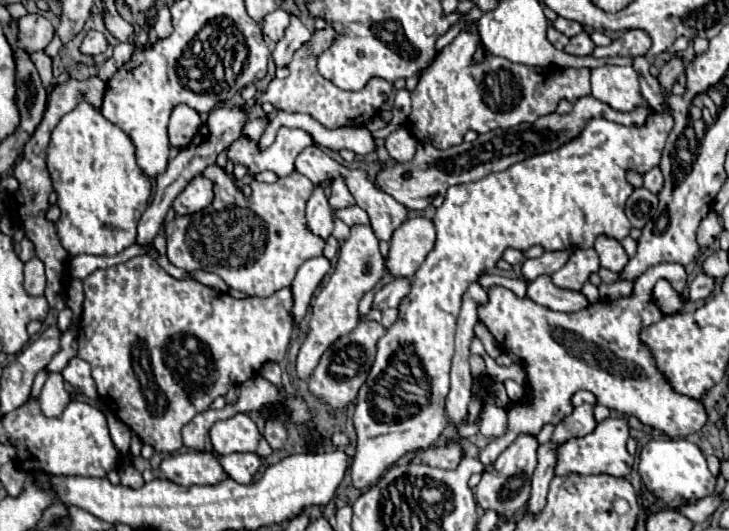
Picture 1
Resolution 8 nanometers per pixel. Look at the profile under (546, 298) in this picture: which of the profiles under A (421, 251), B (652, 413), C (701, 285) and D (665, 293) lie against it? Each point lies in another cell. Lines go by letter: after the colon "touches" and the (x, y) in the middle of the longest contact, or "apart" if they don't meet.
A: apart
B: touches (552, 309)
C: apart
D: apart

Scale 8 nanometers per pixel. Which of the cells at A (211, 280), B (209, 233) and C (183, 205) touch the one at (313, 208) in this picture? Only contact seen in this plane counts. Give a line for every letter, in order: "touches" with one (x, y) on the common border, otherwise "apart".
A: apart
B: touches (306, 219)
C: apart

